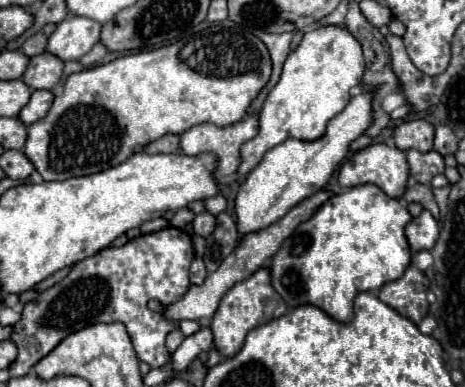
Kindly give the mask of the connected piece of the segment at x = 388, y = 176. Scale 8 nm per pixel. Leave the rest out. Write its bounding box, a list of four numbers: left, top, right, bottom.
[339,143,409,197]

